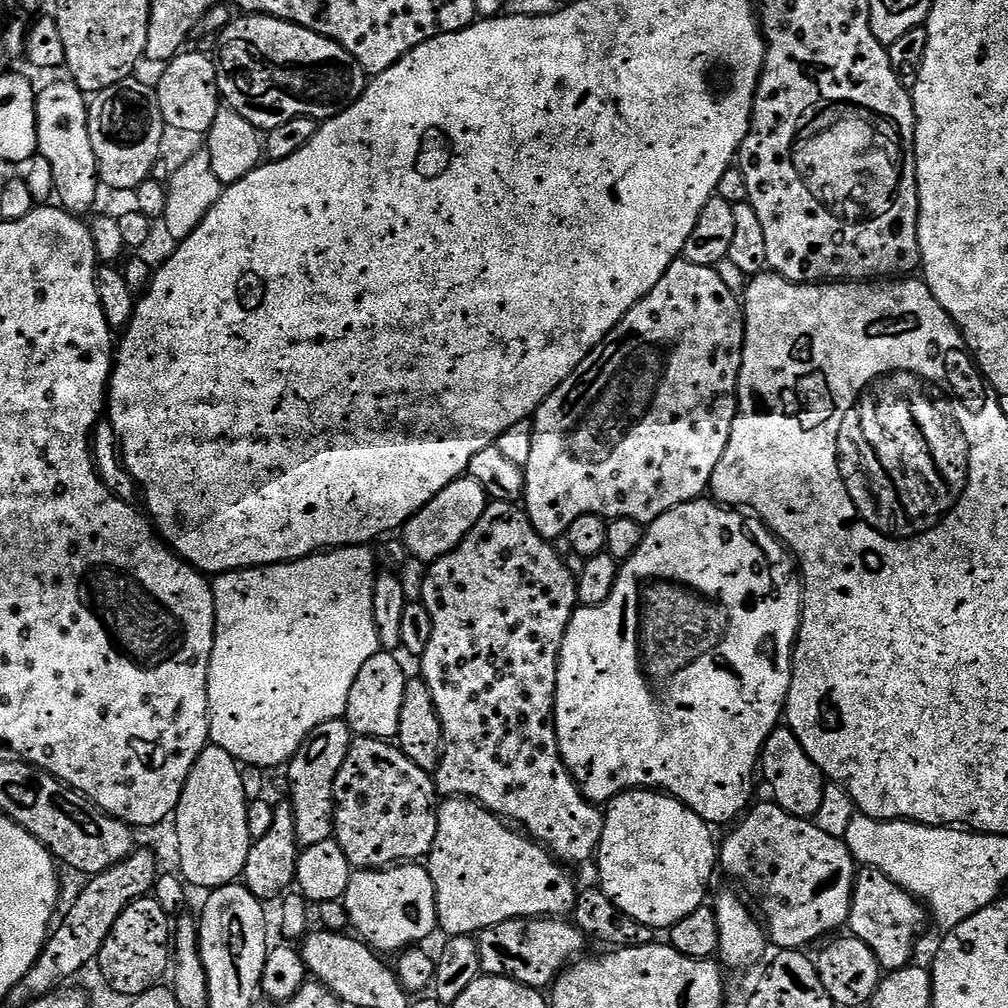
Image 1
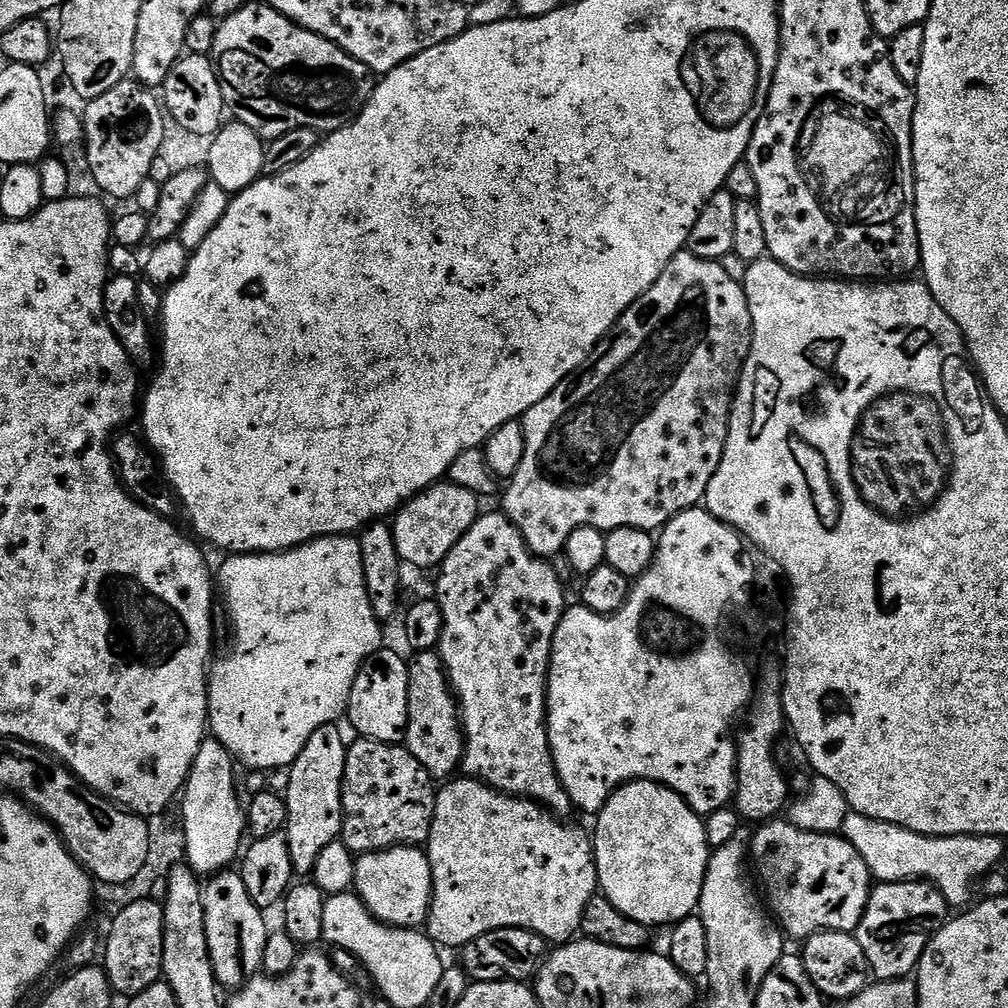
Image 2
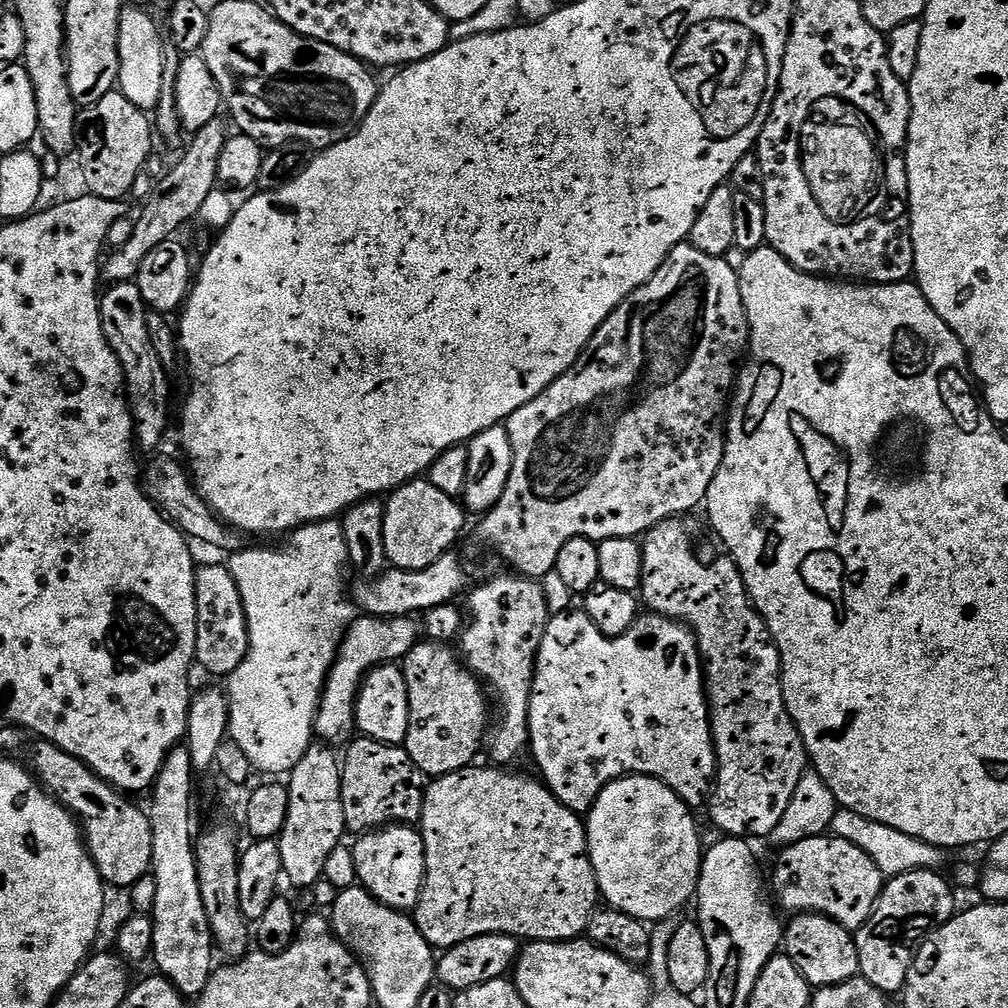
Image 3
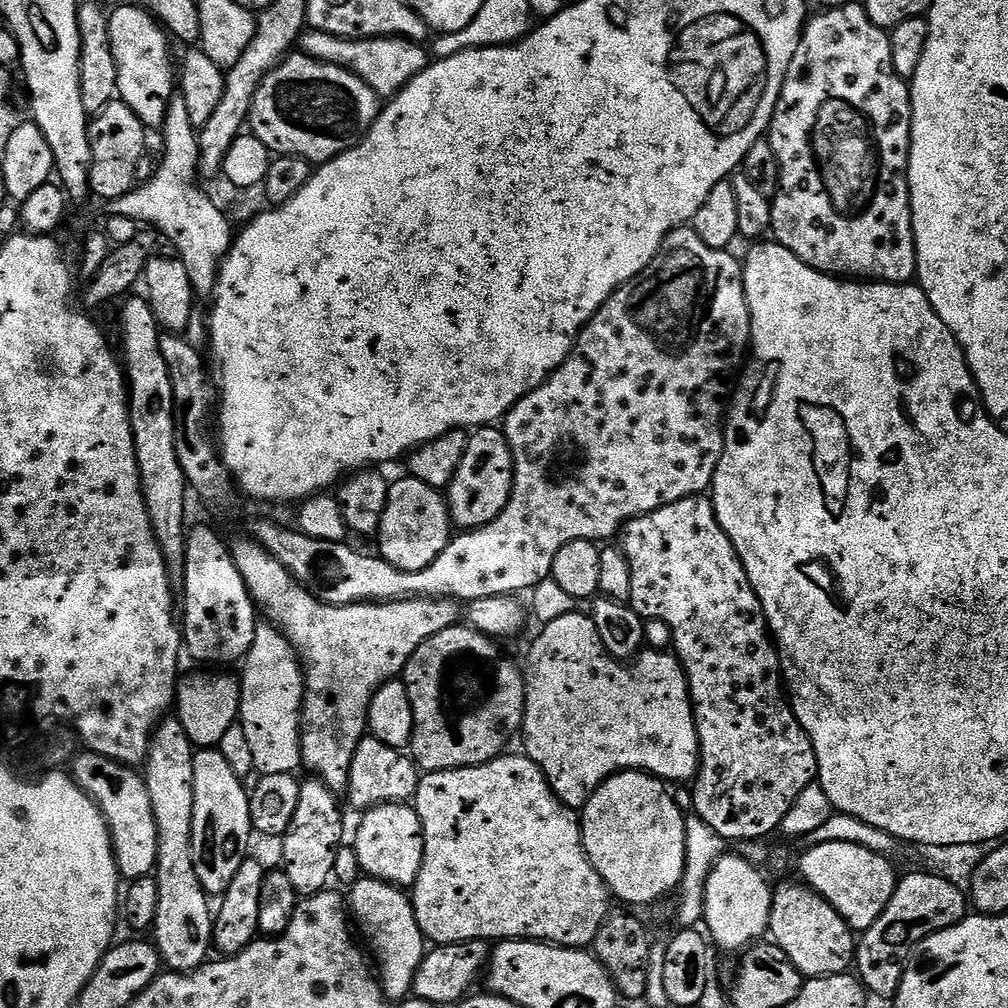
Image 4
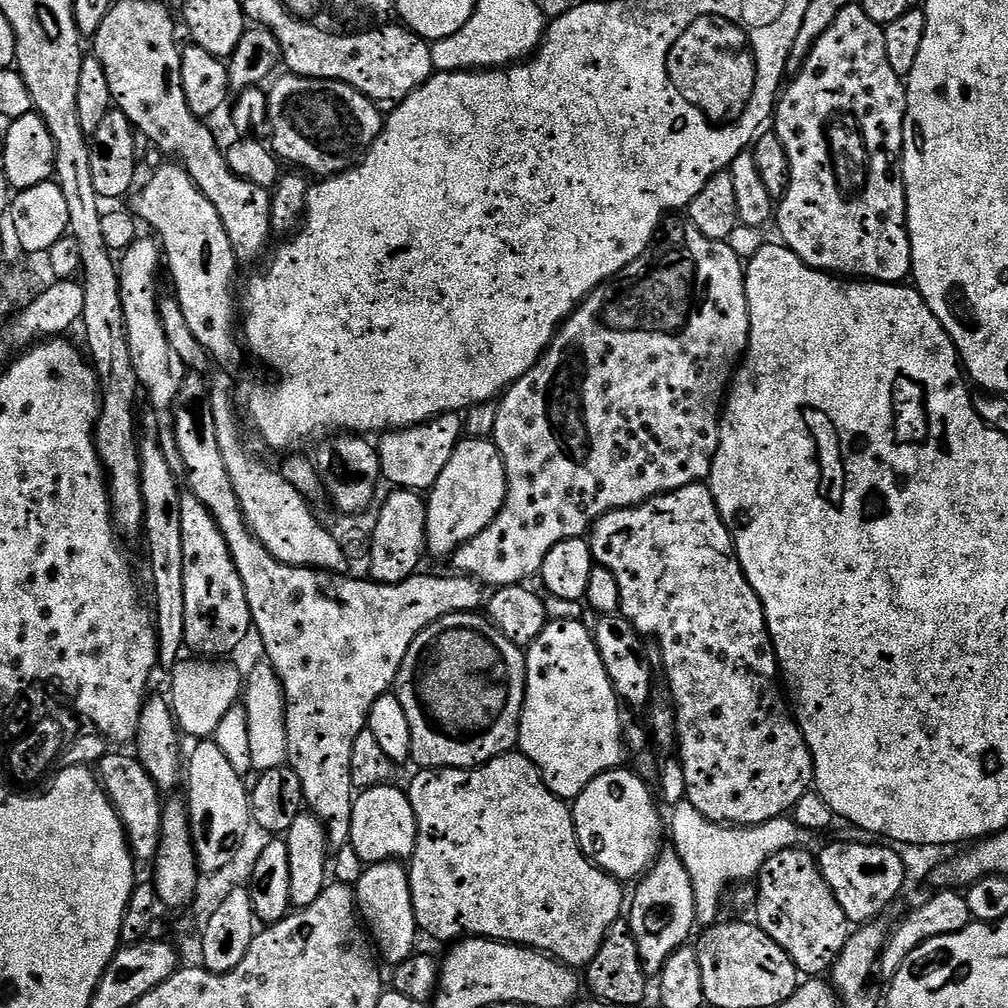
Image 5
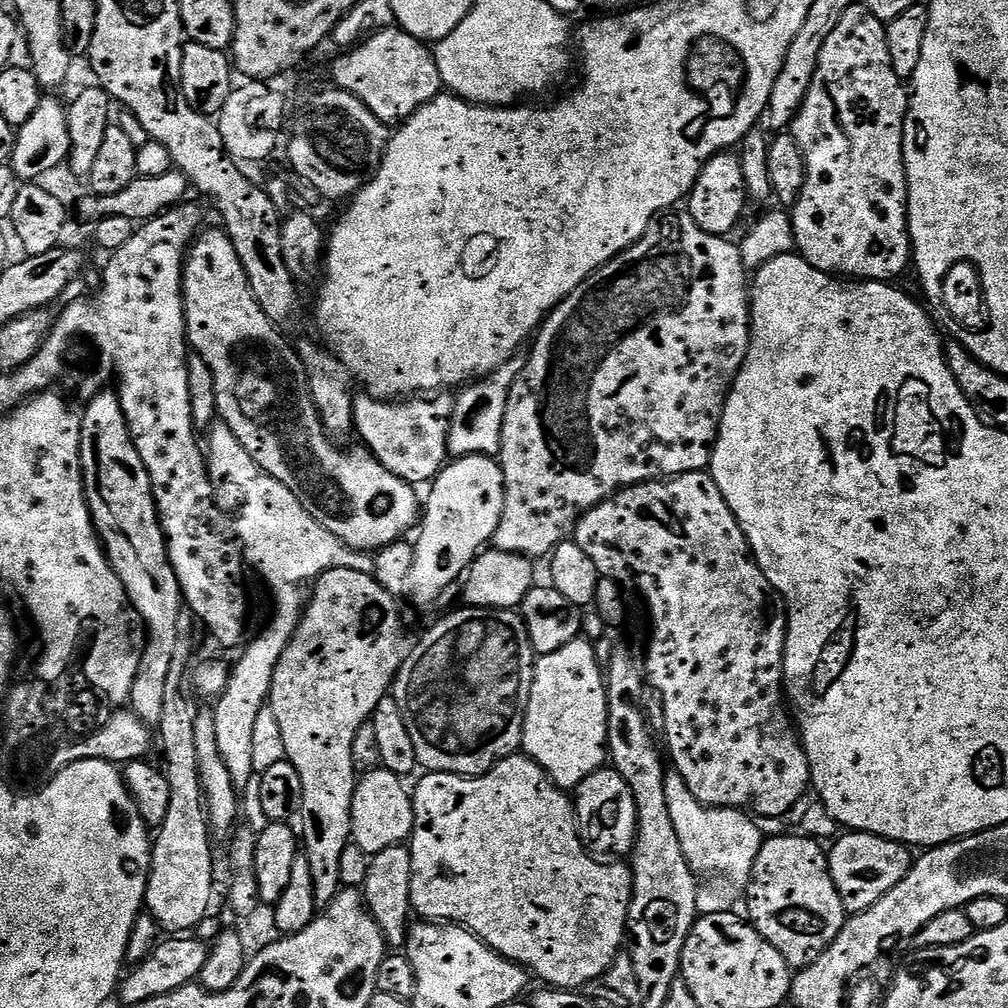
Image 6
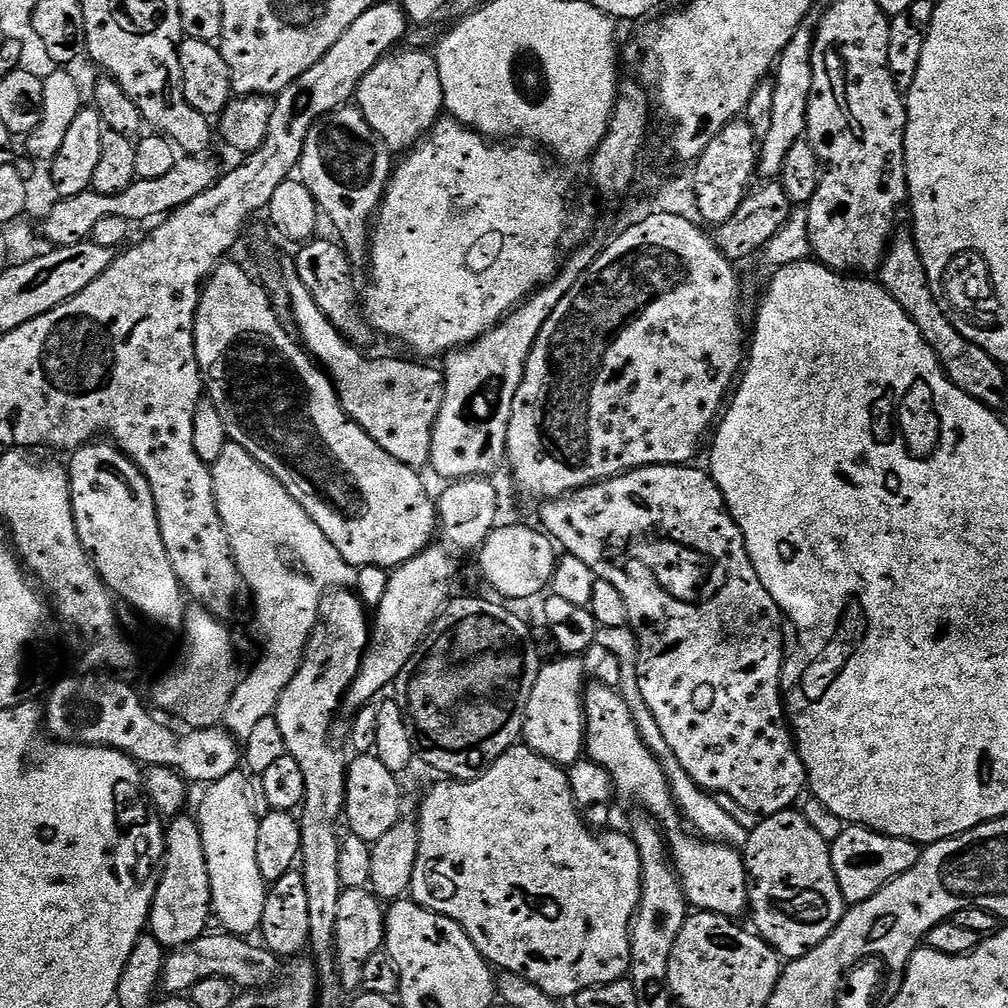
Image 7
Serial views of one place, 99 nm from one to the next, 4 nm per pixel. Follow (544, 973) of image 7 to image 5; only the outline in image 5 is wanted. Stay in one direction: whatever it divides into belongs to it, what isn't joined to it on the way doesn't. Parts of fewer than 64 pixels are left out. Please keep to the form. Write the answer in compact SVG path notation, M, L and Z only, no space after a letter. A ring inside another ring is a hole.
M513 750L506 756L499 756L494 758L489 764L482 764L479 768L426 768L415 773L417 776L413 778L412 785L407 785L406 791L410 798L410 806L414 810L416 815L416 849L413 850L410 857L410 867L408 868L408 881L412 887L412 901L414 902L414 914L416 915L416 927L421 933L424 932L428 936L433 936L436 940L448 940L447 942L456 942L461 939L462 933L460 928L472 938L483 938L485 940L503 940L505 944L518 944L526 948L534 948L538 952L543 952L552 957L553 960L560 961L561 964L568 965L573 970L583 969L586 965L592 961L594 954L598 954L598 950L602 946L602 942L606 938L606 934L610 930L610 926L614 926L614 922L621 919L623 910L626 908L626 896L624 900L624 888L625 885L614 879L614 877L603 872L601 868L596 867L587 856L584 855L582 849L580 849L580 843L576 837L576 827L572 821L572 809L563 800L559 800L553 792L548 789L546 782L540 777L540 771L525 758L519 751Z

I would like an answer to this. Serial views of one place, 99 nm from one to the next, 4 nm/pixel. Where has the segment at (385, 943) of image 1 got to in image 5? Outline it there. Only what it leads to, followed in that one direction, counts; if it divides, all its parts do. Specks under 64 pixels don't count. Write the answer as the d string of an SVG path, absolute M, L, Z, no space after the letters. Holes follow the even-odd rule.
M389 782L376 788L365 788L352 801L350 847L357 852L358 858L362 858L365 866L387 860L404 862L416 849L416 815L407 791L394 785Z

